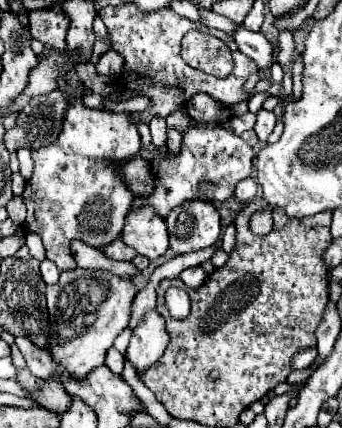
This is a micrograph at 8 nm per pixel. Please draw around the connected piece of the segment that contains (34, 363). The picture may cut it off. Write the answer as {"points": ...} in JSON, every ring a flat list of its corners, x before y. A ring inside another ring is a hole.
{"points":[[18,336,16,338,16,346,22,352,22,356,26,358,28,370,36,376,36,378,50,378,50,374,54,374,54,362,50,362,50,354,46,354,46,350,34,346,28,338]]}

